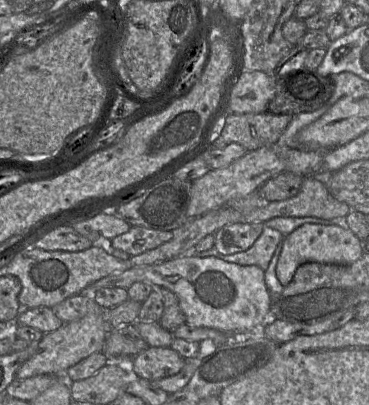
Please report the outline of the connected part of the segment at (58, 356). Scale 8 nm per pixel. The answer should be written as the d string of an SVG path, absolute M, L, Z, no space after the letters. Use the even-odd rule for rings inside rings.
M95 307L85 317L64 323L57 330L43 335L38 343L35 354L29 358L16 372L17 379L27 379L37 375L64 375L68 368L77 364L89 355L103 351L104 342L109 333L108 323L105 321L105 311Z

